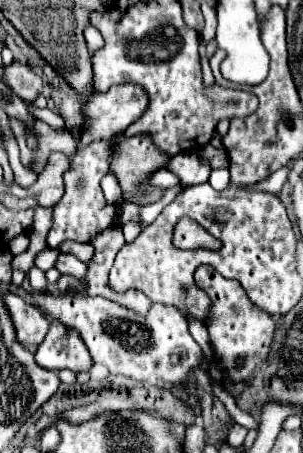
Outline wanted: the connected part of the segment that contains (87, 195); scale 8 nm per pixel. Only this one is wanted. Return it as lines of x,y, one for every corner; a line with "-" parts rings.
113,139
96,141
90,143
84,149
78,149
76,155
72,157
72,167
70,167
70,171
64,173
66,193
60,199
60,203
56,203
52,207
52,211
54,211
54,225
52,225
50,233
48,233
48,247
56,249
66,239
82,241
82,243
90,241
102,229
112,225
114,211
104,211
106,199
104,199
102,189
100,189
100,179
110,171
110,155
112,155
113,147

